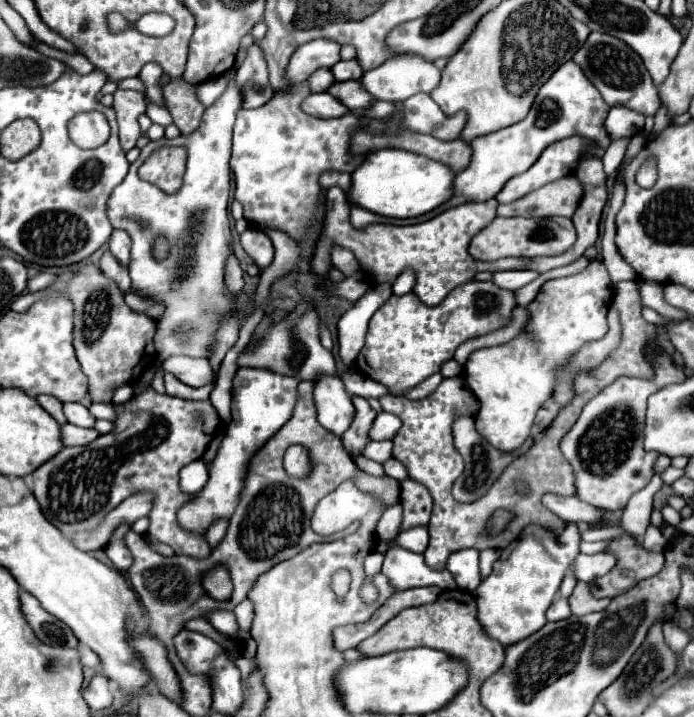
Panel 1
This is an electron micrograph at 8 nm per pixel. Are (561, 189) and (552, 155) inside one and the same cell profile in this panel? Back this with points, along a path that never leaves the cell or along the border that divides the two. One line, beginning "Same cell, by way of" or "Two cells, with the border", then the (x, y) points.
Two cells, with the border (498, 203), (508, 204), (514, 202), (542, 188), (545, 184), (550, 184), (555, 180), (560, 180), (565, 176), (574, 174)

